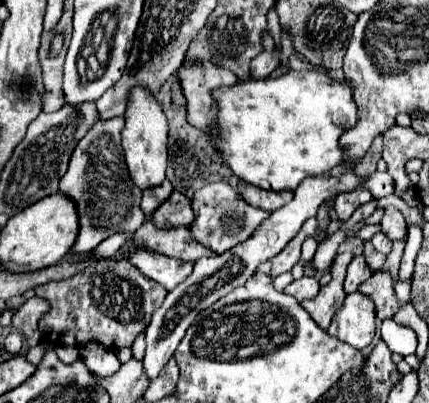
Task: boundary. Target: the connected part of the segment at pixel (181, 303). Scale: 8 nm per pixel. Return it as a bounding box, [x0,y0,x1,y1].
[144,171,394,379]

